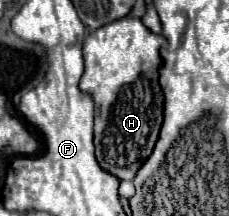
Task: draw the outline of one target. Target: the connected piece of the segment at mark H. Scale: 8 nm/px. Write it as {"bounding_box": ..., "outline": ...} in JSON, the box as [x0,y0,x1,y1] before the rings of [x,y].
{"bounding_box":[80,16,164,180],"outline":[[[124,16],[98,30],[84,40],[84,76],[80,88],[92,94],[96,104],[94,144],[98,164],[120,180],[132,180],[160,134],[164,120],[164,94],[160,88],[160,46],[162,34],[154,34],[140,18]]]}

